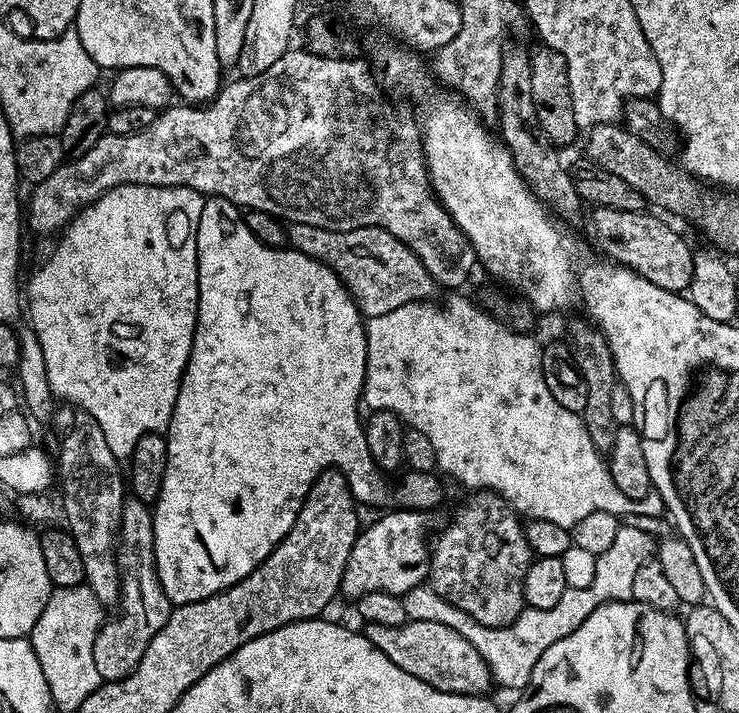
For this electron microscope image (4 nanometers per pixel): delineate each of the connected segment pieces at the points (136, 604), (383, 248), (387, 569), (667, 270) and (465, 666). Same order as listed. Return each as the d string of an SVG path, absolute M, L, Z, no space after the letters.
M135 498L124 502L116 545L116 565L120 571L120 613L113 620L112 617L105 619L94 638L94 667L104 682L121 680L135 670L142 654L146 654L146 646L150 646L150 638L166 626L174 607L172 601L166 598L156 573L152 508Z
M289 223L286 231L287 243L291 247L330 266L330 270L338 274L365 317L390 314L390 310L398 310L398 306L431 301L432 295L438 291L436 279L426 266L422 266L414 250L381 228L330 230Z
M388 510L357 535L342 574L339 595L355 602L362 594L385 592L403 597L423 585L430 576L430 536L428 512Z
M593 207L592 228L607 259L624 265L631 272L654 282L654 286L671 292L687 293L694 274L694 248L691 248L670 225L647 211L627 212L613 208Z
M408 619L400 626L364 624L362 631L374 646L378 646L378 650L382 650L382 654L386 654L386 658L390 658L390 662L394 662L394 666L402 666L402 670L406 670L406 674L414 674L414 678L422 678L422 682L434 686L434 690L442 690L450 694L482 696L489 691L488 687L493 687L492 671L486 666L482 654L478 654L478 650L474 650L474 646L470 646L470 642L466 642L466 638L462 638L462 634L458 634L458 630L454 630L450 626L442 626L442 622Z

